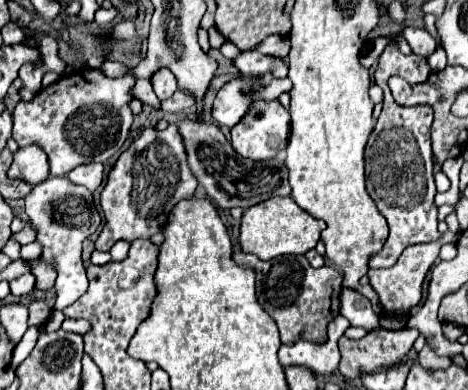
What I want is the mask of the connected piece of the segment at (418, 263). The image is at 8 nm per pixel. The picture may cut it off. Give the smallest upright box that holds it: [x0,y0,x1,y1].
[369,240,443,316]

